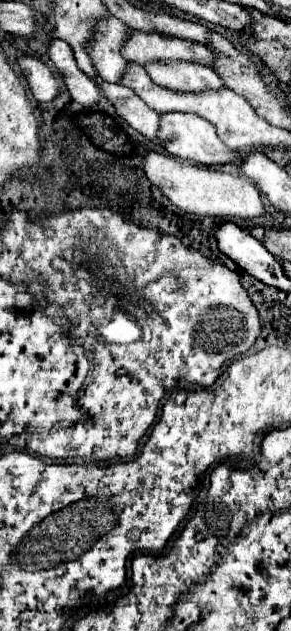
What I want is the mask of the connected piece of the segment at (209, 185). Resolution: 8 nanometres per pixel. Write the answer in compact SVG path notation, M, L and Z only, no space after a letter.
M150 151L144 155L142 167L144 167L146 177L170 199L170 203L186 213L216 217L222 221L232 219L234 223L242 223L242 221L246 223L266 213L262 199L260 199L260 191L244 175L232 175L214 167L184 163L176 157L156 153L156 151Z

